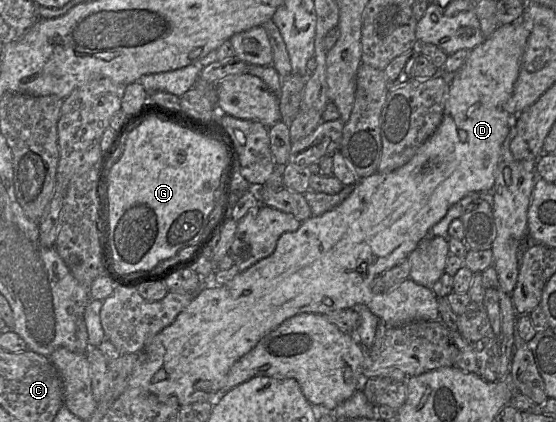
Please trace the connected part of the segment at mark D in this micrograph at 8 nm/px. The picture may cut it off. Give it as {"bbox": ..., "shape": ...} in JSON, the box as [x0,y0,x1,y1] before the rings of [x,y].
{"bbox":[128,19,529,406],"shape":[[[520,19],[511,24],[499,25],[493,34],[470,50],[464,64],[449,77],[441,124],[405,165],[387,174],[376,172],[359,179],[351,194],[339,206],[323,215],[312,215],[294,232],[283,233],[270,256],[240,272],[222,286],[204,285],[175,321],[146,346],[146,360],[134,371],[128,388],[142,388],[158,399],[176,397],[179,406],[215,401],[234,363],[266,334],[301,313],[325,315],[361,304],[387,327],[413,321],[440,320],[438,297],[432,288],[407,278],[389,292],[374,293],[371,282],[376,276],[407,259],[455,203],[471,193],[493,190],[498,166],[504,157],[504,142],[515,118],[504,110],[504,104],[512,96],[529,35],[528,24]]]}

